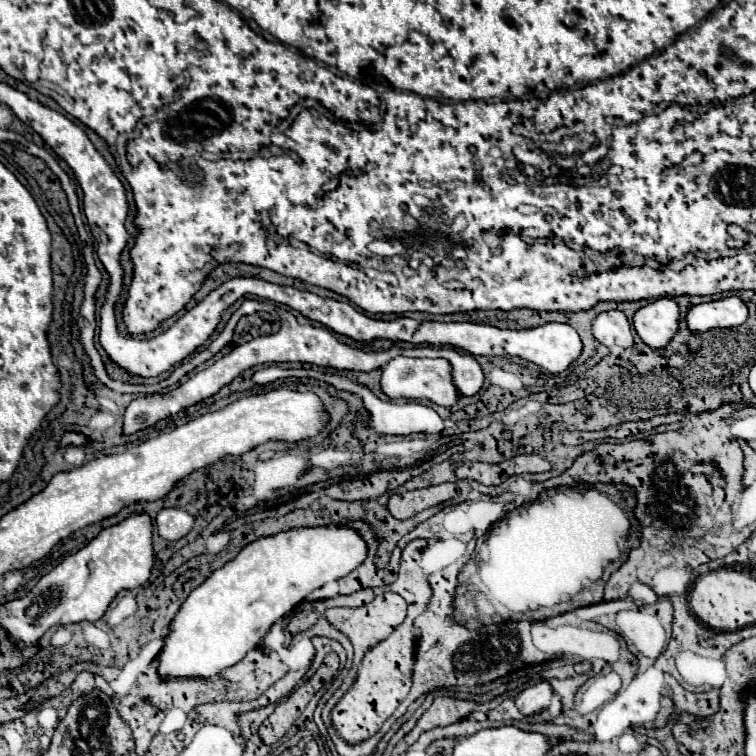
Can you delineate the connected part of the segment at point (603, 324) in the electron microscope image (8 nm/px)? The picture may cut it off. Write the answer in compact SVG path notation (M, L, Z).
M621 310L601 312L593 320L593 336L601 344L605 344L607 348L611 348L611 346L629 348L633 344L631 324L629 324L629 320L625 318L625 314Z

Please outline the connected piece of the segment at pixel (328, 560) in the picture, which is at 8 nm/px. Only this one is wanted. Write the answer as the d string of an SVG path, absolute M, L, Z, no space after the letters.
M311 526L283 530L247 544L231 562L195 588L175 614L159 654L159 674L211 678L259 646L267 628L315 588L361 566L369 546L353 526Z

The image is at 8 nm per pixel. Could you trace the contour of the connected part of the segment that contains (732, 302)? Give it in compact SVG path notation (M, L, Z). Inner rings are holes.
M737 296L697 304L687 314L687 326L693 332L705 332L711 328L735 328L745 320L747 320L747 306Z

